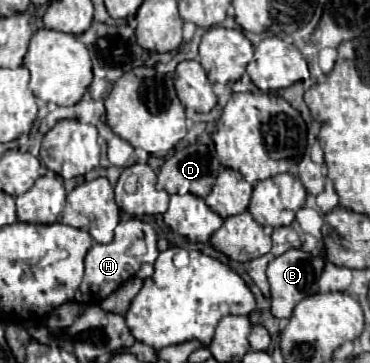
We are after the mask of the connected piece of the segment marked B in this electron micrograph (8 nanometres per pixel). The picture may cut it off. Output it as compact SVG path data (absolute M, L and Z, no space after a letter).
M287 250L279 258L275 258L267 268L267 278L271 284L271 312L275 318L289 318L295 304L303 298L319 292L319 276L323 272L325 260L319 256L313 256L303 250Z

